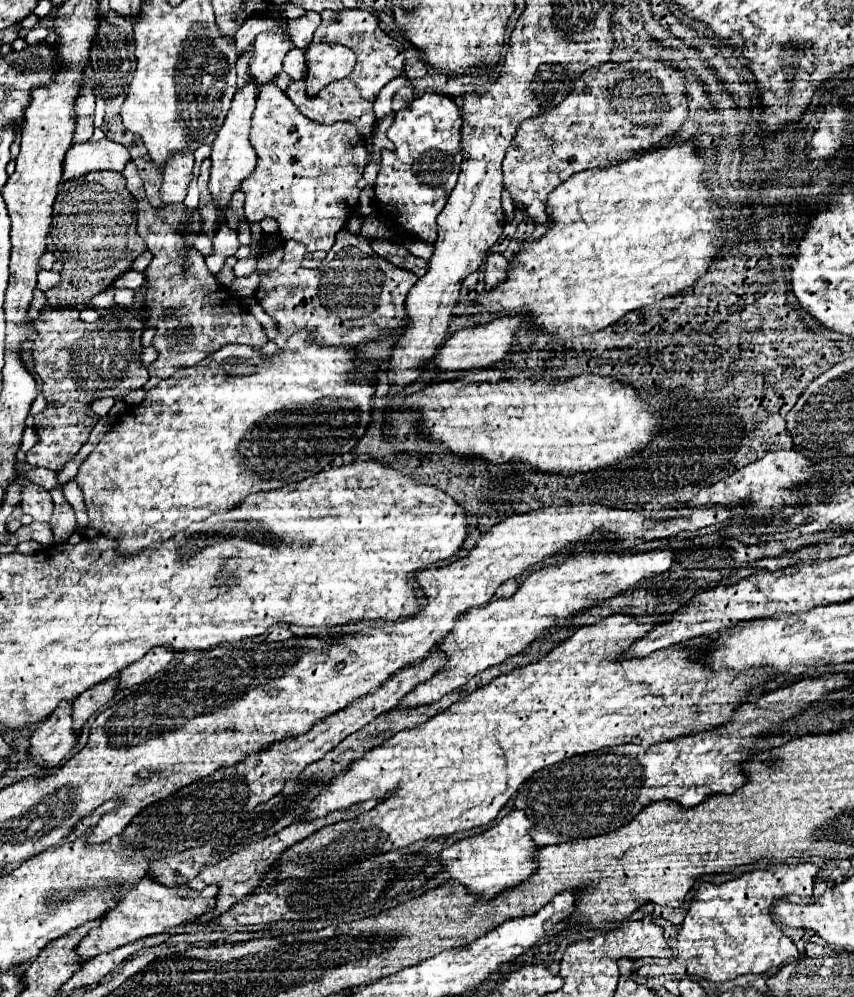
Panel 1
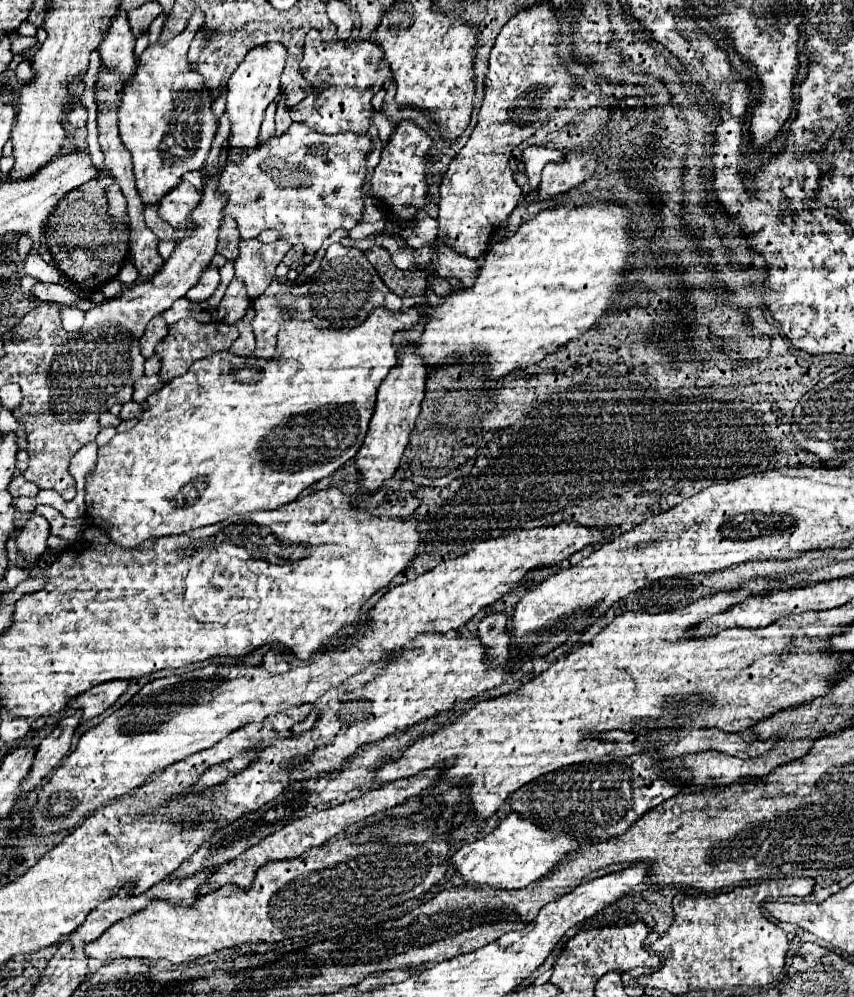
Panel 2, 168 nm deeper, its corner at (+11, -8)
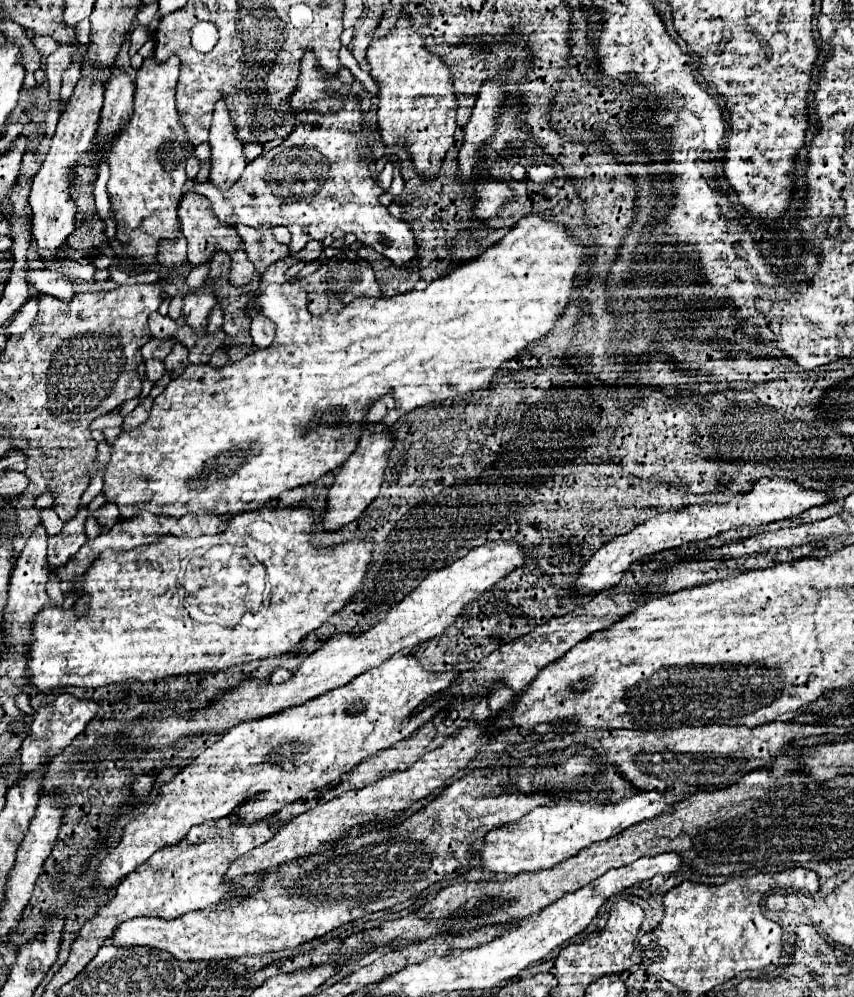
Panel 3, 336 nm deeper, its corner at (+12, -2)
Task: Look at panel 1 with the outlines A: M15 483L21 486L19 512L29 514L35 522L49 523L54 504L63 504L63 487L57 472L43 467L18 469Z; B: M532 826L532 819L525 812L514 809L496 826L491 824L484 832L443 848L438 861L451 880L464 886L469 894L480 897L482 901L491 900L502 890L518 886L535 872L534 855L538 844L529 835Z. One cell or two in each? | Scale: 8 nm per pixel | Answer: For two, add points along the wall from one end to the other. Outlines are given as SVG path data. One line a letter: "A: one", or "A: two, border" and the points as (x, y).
A: two, border (23, 473), (40, 485), (49, 494), (54, 503)
B: one

